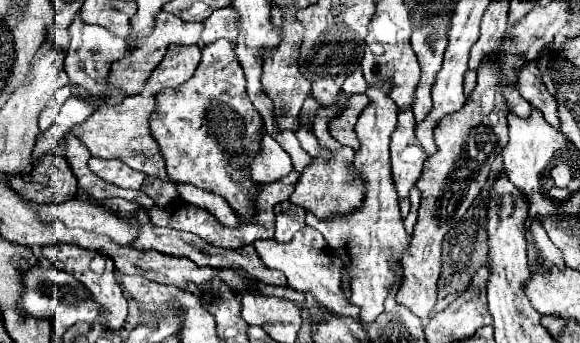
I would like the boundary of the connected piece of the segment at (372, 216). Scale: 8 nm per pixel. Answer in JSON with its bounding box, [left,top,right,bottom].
[307,82,409,324]

